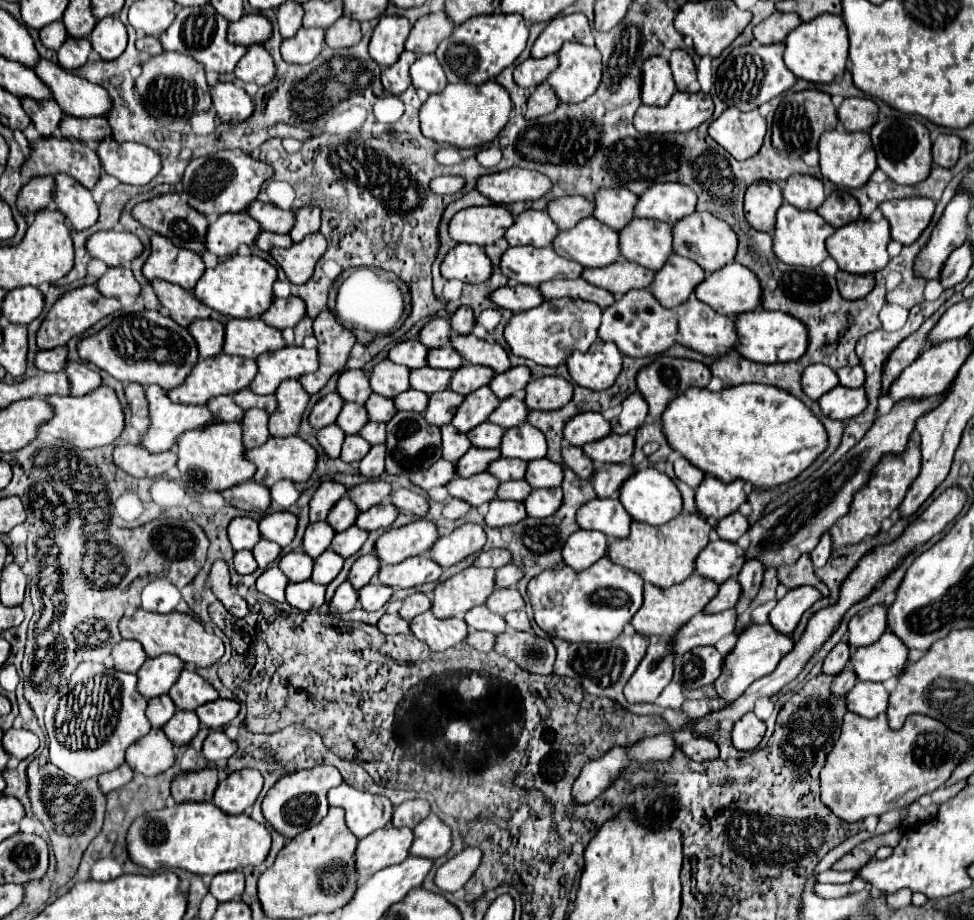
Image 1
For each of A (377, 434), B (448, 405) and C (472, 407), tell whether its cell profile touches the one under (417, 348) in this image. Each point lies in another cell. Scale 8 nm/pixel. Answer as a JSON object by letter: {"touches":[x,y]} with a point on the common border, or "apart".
{"A":"apart","B":"apart","C":"apart"}

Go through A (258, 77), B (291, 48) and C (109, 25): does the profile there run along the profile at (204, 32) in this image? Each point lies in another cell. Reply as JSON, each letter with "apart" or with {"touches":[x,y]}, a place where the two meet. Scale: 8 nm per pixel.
{"A":{"touches":[240,59]},"B":"apart","C":"apart"}

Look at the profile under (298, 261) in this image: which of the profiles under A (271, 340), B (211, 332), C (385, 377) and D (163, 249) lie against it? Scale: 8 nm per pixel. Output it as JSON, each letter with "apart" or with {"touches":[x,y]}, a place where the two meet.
{"A":"apart","B":"apart","C":"apart","D":"apart"}

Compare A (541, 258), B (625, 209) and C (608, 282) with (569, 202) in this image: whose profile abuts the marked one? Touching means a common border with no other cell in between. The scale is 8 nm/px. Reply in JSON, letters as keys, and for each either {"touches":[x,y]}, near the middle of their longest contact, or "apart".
{"A":"apart","B":{"touches":[592,206]},"C":"apart"}

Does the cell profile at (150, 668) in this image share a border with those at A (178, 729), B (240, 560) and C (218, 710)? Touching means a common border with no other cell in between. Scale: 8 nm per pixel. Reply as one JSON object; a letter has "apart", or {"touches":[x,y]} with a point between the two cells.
{"A":"apart","B":"apart","C":"apart"}

